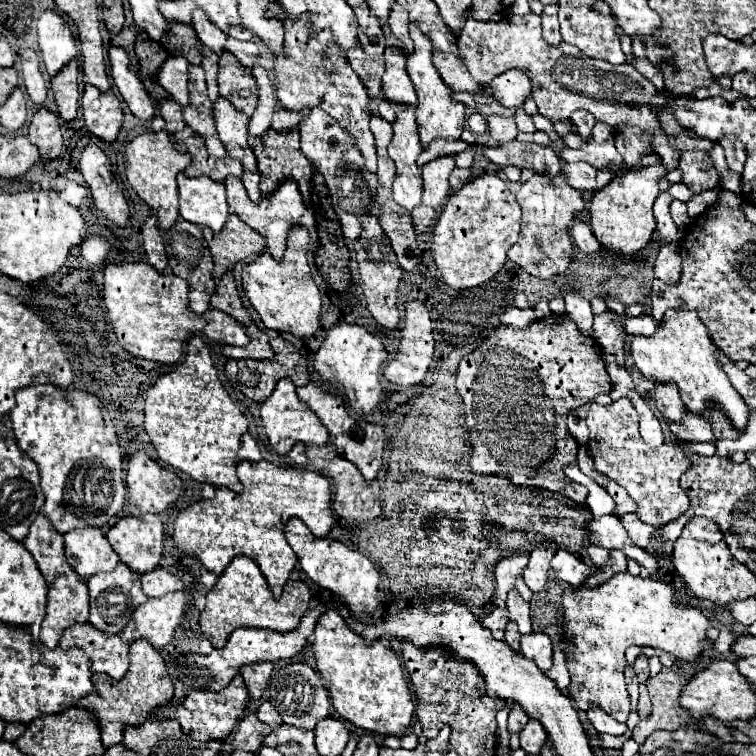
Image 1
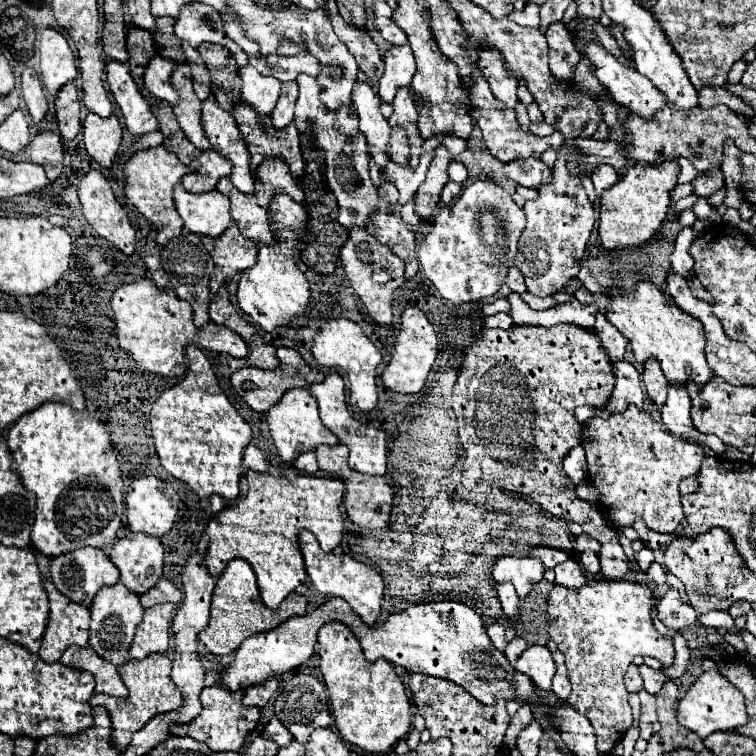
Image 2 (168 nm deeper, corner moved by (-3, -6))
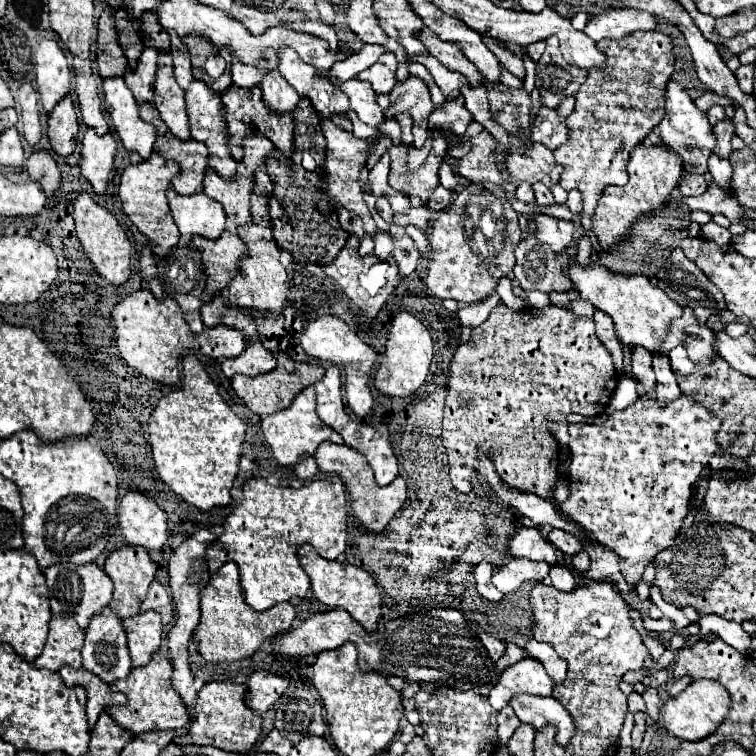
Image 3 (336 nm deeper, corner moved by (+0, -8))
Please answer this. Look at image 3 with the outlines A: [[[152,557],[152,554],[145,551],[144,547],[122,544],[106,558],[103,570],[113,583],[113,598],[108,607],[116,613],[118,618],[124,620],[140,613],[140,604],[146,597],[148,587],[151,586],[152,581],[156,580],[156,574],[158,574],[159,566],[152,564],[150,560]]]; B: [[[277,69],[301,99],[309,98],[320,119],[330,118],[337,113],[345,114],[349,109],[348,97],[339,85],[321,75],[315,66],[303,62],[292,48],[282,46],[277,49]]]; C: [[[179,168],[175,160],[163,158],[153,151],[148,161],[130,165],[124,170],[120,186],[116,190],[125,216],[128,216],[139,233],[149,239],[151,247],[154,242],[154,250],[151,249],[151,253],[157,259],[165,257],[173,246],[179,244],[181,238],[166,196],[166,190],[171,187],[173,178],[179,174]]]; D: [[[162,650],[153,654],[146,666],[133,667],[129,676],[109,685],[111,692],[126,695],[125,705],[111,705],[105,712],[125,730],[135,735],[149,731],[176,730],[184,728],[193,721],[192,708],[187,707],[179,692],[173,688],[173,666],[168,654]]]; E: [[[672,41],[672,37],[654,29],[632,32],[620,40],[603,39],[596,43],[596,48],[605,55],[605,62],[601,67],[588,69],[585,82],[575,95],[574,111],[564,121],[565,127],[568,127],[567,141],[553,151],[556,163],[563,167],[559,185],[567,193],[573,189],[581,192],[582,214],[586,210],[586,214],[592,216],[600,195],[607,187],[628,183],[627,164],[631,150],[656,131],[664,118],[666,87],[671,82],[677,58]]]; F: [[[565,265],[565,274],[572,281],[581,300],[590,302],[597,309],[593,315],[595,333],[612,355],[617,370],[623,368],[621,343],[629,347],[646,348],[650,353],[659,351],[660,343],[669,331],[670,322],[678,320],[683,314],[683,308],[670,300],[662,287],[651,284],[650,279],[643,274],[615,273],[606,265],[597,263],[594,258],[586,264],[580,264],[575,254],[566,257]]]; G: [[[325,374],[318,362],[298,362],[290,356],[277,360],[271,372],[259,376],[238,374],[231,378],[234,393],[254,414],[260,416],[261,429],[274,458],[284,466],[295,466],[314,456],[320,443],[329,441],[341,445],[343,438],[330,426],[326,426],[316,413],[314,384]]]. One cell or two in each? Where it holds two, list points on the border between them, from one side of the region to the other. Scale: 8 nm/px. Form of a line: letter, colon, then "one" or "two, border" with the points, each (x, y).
A: one
B: one
C: one
D: one
E: one
F: two, border (597, 309), (603, 311), (612, 320), (615, 334), (621, 342)
G: two, border (312, 385), (304, 387), (286, 407), (270, 413), (261, 419)

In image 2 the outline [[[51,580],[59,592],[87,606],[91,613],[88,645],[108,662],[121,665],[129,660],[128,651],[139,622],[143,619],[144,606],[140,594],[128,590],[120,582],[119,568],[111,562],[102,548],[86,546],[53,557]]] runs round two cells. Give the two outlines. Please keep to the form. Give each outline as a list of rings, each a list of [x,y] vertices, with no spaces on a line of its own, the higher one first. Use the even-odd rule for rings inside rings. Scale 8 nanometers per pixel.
[[[86,546],[72,552],[60,554],[53,557],[51,562],[51,580],[59,592],[66,594],[67,597],[80,602],[83,606],[89,607],[93,597],[103,586],[116,584],[120,581],[119,568],[111,562],[102,548]]]
[[[117,581],[116,584],[100,588],[88,608],[91,613],[88,645],[108,662],[116,665],[127,662],[131,641],[144,615],[140,594],[128,590],[123,582]]]

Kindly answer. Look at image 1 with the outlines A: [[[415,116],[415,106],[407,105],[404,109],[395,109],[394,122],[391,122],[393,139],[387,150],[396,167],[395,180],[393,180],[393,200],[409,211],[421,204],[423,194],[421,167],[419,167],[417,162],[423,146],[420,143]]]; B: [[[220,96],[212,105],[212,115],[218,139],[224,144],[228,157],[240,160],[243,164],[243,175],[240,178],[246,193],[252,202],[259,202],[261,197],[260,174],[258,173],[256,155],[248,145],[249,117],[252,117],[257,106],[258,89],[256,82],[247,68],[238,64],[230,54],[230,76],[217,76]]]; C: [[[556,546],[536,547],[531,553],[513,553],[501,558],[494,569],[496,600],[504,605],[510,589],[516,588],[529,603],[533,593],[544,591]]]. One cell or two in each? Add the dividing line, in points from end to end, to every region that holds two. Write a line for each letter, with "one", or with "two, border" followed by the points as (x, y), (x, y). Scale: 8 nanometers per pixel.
A: one
B: two, border (220, 96), (237, 110), (249, 116)
C: two, border (529, 553), (527, 564), (522, 570), (522, 576), (524, 583), (533, 592)

